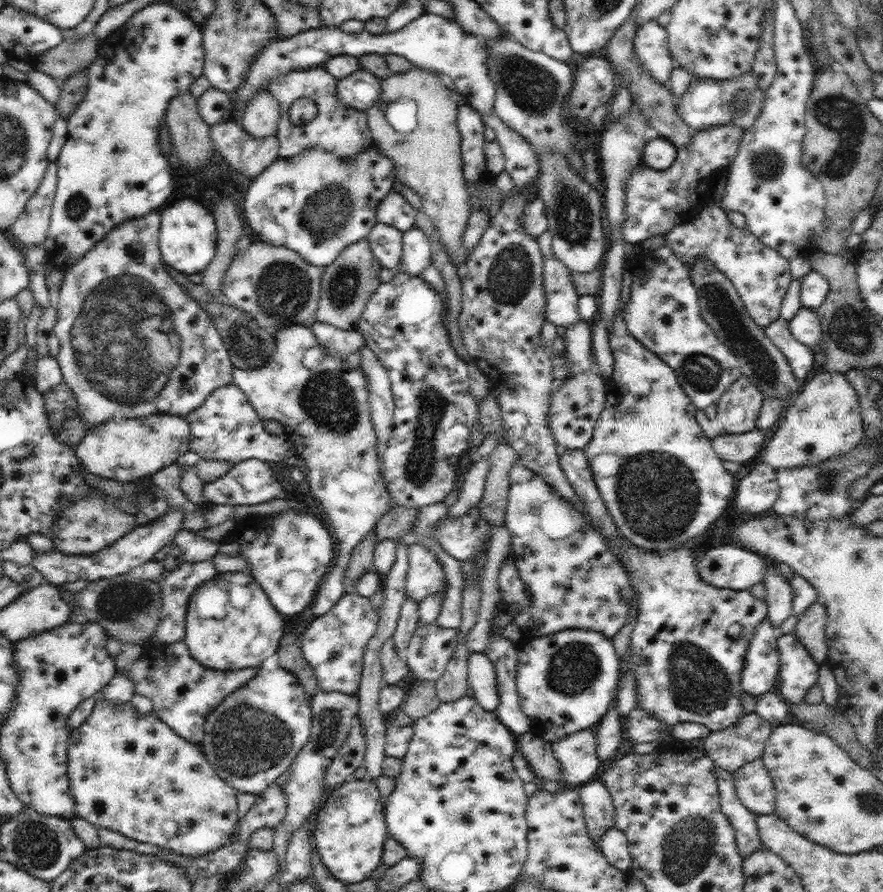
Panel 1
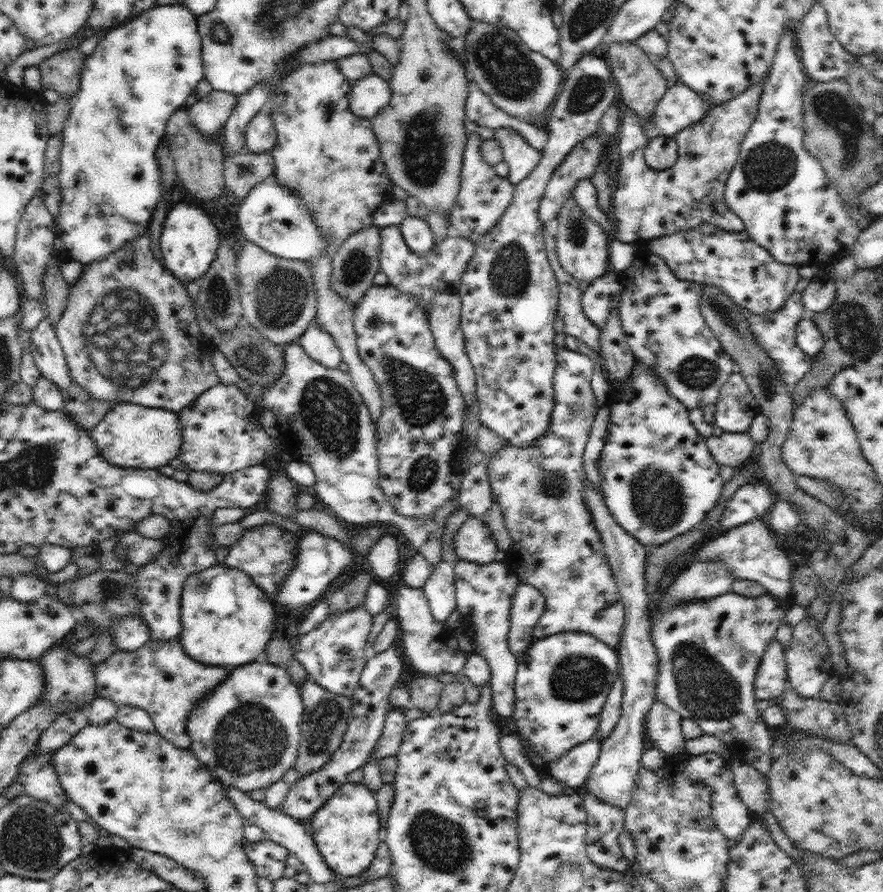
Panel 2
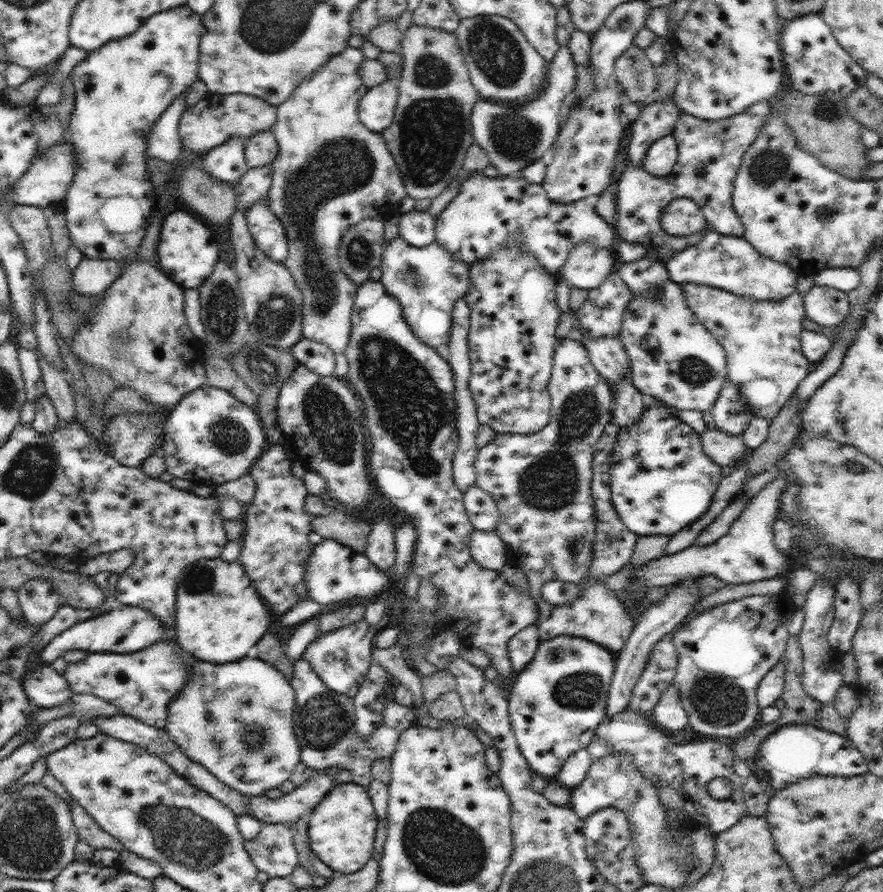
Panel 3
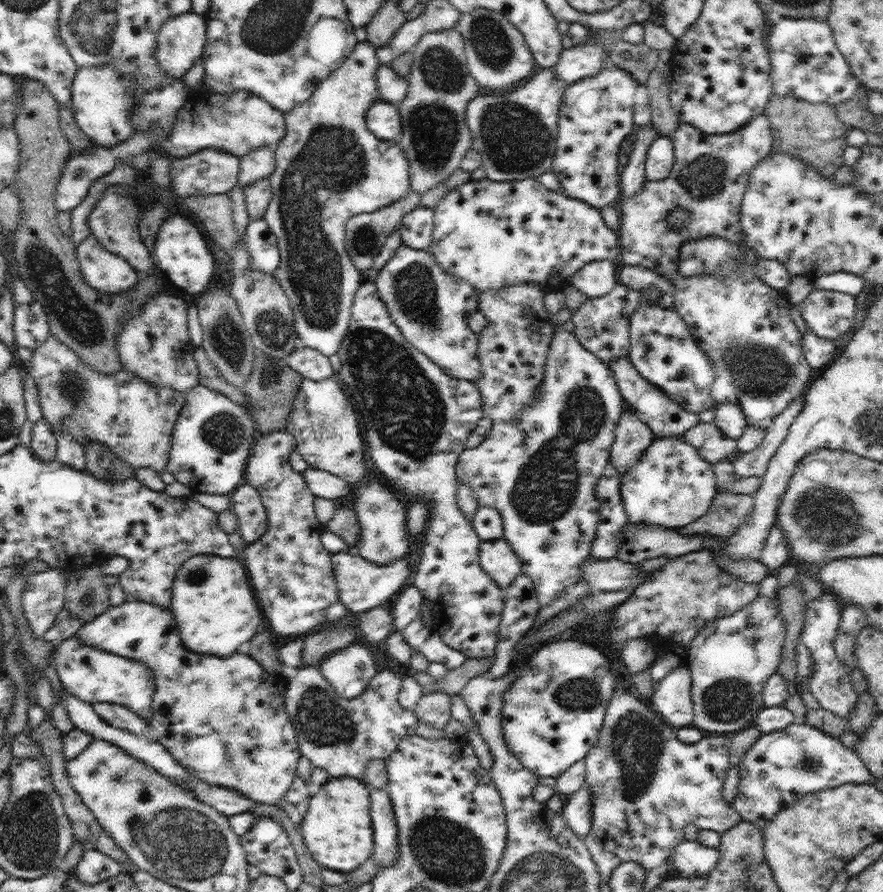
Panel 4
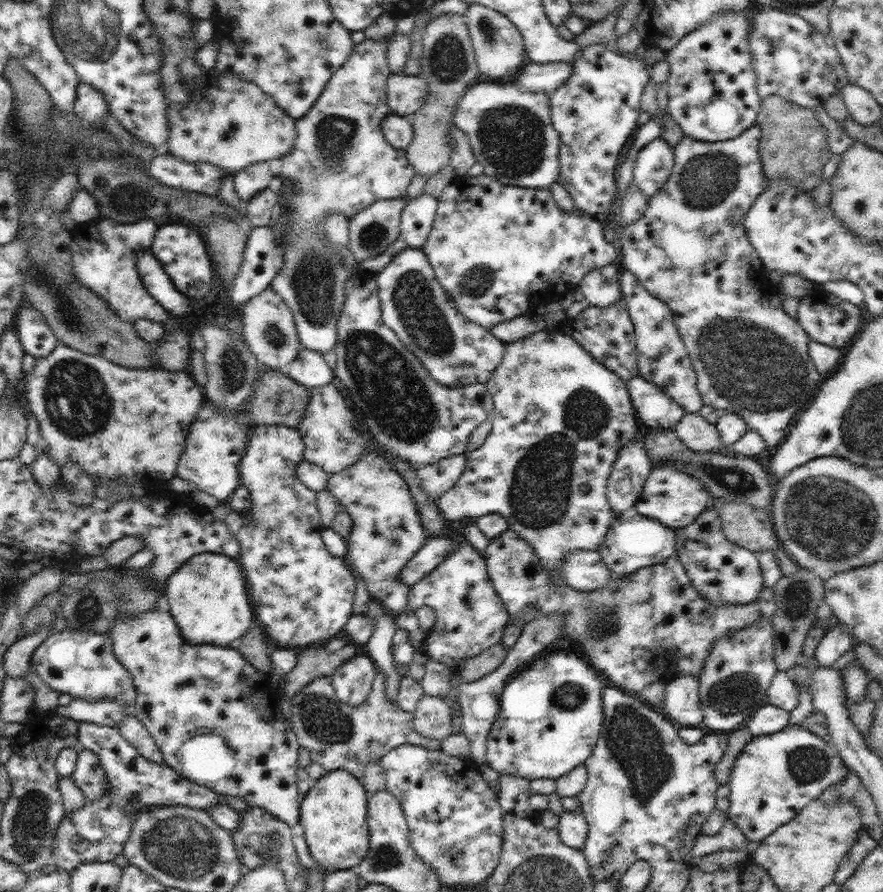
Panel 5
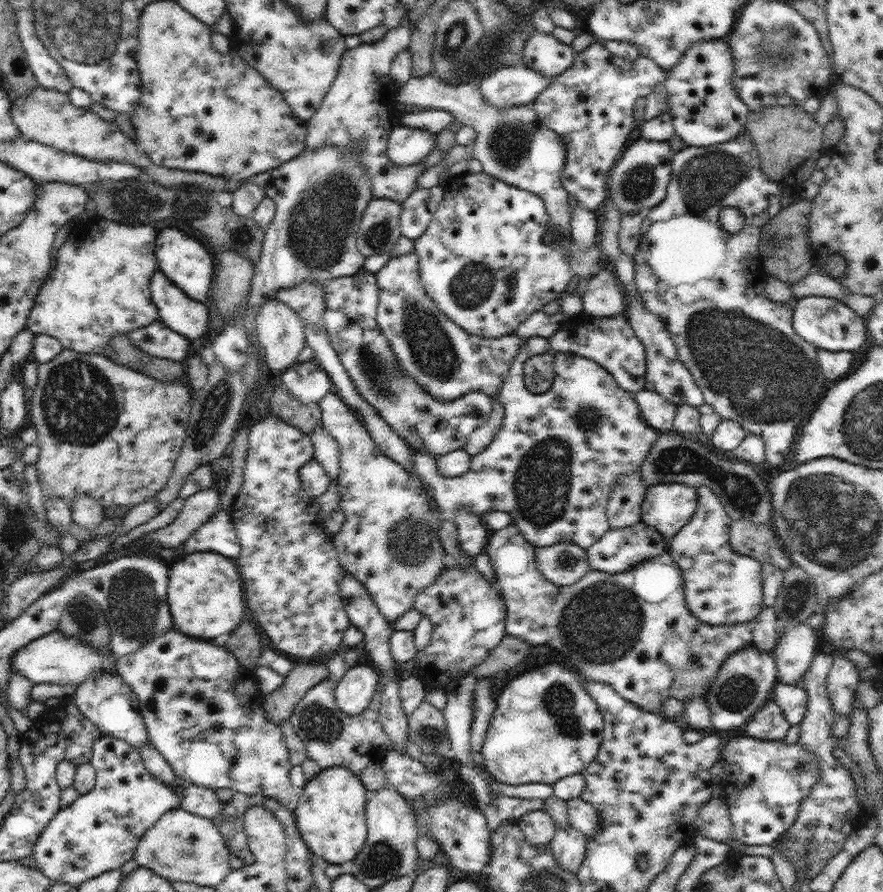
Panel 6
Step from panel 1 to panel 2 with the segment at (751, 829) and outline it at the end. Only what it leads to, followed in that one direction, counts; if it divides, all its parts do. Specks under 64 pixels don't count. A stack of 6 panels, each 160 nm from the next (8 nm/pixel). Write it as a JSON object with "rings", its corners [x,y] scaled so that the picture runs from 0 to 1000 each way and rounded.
{"rings":[[[809,843],[784,846],[783,853],[785,854],[786,873],[801,879],[806,885],[805,914],[810,925],[828,947],[832,947],[837,939],[840,939],[840,935],[843,935],[845,927],[851,923],[854,913],[836,892],[827,853]]]}

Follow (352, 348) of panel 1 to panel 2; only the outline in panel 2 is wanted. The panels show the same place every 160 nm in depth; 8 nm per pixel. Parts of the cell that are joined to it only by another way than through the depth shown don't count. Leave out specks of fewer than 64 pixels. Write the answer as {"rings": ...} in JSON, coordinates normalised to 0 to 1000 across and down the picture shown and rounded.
{"rings":[[[357,360],[350,361],[339,379],[344,395],[356,405],[371,413],[384,413],[388,405],[385,391],[378,380]]]}

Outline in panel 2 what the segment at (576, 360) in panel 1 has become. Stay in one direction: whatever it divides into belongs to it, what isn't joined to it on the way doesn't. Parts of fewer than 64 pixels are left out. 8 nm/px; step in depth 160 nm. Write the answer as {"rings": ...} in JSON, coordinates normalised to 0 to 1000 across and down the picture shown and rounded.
{"rings":[[[642,389],[633,390],[629,393],[630,413],[626,424],[626,438],[627,438],[627,460],[623,469],[623,480],[621,484],[609,491],[607,500],[602,502],[587,502],[587,500],[580,500],[580,498],[573,498],[562,511],[557,511],[548,519],[553,522],[553,537],[555,537],[555,544],[558,552],[558,558],[563,561],[563,564],[569,571],[571,577],[572,589],[579,601],[579,614],[576,619],[581,622],[580,630],[587,632],[584,635],[584,643],[588,645],[589,652],[596,652],[608,659],[614,668],[617,670],[617,683],[609,696],[609,700],[605,702],[604,715],[616,715],[632,709],[664,709],[674,713],[680,720],[685,720],[691,726],[698,726],[703,716],[703,709],[708,696],[707,678],[699,658],[695,642],[689,632],[689,624],[684,620],[684,610],[680,605],[680,598],[675,592],[672,584],[668,571],[663,562],[661,550],[661,537],[664,531],[660,525],[660,510],[663,507],[664,498],[666,497],[666,489],[668,488],[668,479],[673,474],[673,467],[675,467],[675,444],[668,434],[668,426],[673,415],[673,406],[665,398],[657,395],[643,391]]]}

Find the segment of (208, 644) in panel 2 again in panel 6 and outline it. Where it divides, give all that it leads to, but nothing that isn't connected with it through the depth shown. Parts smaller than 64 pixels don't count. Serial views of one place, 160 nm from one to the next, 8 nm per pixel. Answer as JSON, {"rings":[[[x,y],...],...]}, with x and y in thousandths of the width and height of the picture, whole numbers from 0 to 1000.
{"rings":[[[242,619],[203,624],[191,639],[189,674],[199,705],[213,713],[257,714],[274,697],[276,664],[260,626]]]}

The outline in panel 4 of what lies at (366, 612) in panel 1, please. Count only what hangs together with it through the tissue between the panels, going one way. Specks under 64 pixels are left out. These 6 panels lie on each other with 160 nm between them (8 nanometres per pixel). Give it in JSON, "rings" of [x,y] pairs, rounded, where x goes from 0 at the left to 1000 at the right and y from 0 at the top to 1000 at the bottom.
{"rings":[[[404,713],[400,721],[395,722],[392,726],[383,731],[374,731],[375,734],[368,738],[361,747],[376,772],[387,783],[399,784],[408,780],[414,775],[417,767],[424,760],[426,753],[428,753],[419,728],[410,723],[411,721],[410,715]]]}

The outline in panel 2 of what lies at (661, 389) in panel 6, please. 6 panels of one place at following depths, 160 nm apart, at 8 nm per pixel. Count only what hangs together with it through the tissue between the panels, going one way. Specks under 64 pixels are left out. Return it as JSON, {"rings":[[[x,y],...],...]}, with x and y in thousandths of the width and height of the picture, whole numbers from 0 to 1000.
{"rings":[[[749,287],[719,288],[713,298],[700,305],[707,327],[703,330],[700,348],[709,383],[719,399],[720,406],[733,410],[746,422],[757,439],[763,443],[780,460],[795,459],[812,451],[818,432],[834,414],[832,404],[819,391],[806,369],[800,363],[792,341],[796,320],[779,316],[763,309]]]}

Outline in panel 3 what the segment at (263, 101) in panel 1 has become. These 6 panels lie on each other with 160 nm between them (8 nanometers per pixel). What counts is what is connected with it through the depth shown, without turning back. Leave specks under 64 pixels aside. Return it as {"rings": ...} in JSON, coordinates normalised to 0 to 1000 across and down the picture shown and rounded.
{"rings":[[[308,145],[289,148],[277,160],[277,178],[282,188],[307,185],[314,173],[315,163]]]}

